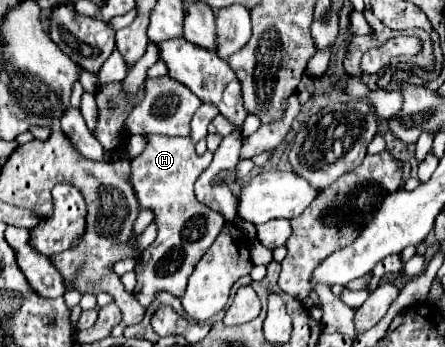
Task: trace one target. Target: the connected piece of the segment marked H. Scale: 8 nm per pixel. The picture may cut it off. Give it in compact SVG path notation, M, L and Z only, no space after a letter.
M148 134L144 138L144 152L130 162L128 184L136 190L140 208L150 208L154 212L154 224L158 228L156 240L138 260L138 266L144 268L136 268L138 284L134 296L144 308L148 308L158 292L170 292L174 296L184 294L194 266L212 246L224 226L224 218L200 204L194 196L194 182L212 162L212 154L204 152L198 156L190 138L170 138L158 134Z

